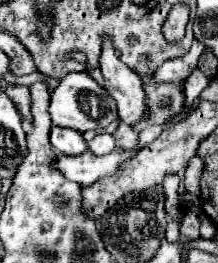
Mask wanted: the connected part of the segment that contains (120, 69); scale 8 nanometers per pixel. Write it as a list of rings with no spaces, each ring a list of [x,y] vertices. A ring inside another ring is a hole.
[[[104,42],[100,70],[104,74],[104,88],[118,102],[118,116],[128,126],[148,116],[148,108],[144,108],[144,86],[140,84],[140,76],[134,74],[122,60],[118,60],[110,42]]]

